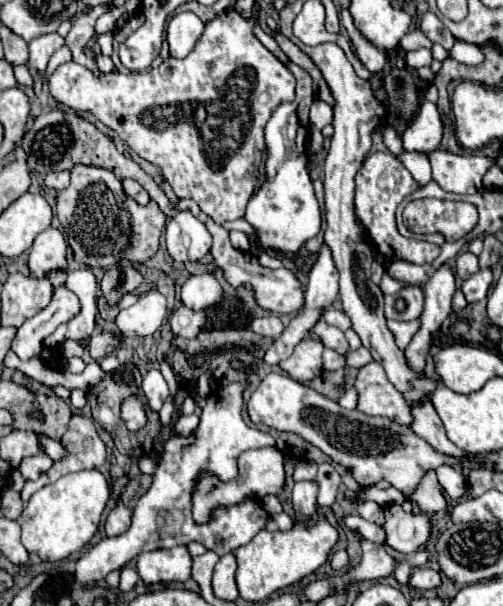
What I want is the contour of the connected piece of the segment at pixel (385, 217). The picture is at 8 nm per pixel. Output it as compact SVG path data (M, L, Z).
M371 153L361 169L357 171L355 177L355 215L357 221L363 225L367 235L371 237L373 245L377 251L387 259L387 261L411 261L417 265L431 263L439 255L439 247L427 241L415 241L415 239L405 239L397 231L395 223L395 209L397 205L411 193L419 189L417 181L413 181L411 173L405 169L405 165L391 153Z

